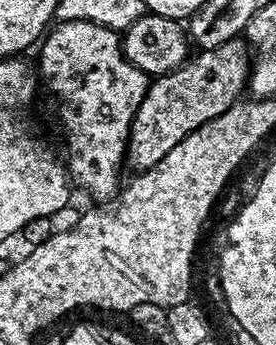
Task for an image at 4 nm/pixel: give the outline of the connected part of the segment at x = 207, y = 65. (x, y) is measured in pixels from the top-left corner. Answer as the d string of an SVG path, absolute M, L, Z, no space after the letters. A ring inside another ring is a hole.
M239 37L224 41L211 51L199 50L193 57L187 58L186 62L174 71L166 75L159 75L147 86L144 93L144 101L140 101L140 109L136 109L136 117L130 126L130 137L126 140L126 159L134 166L135 172L147 171L160 157L168 154L168 149L176 149L188 133L200 129L208 121L220 117L233 103L239 102L243 98L250 82L250 72L252 70L252 52L245 40Z

